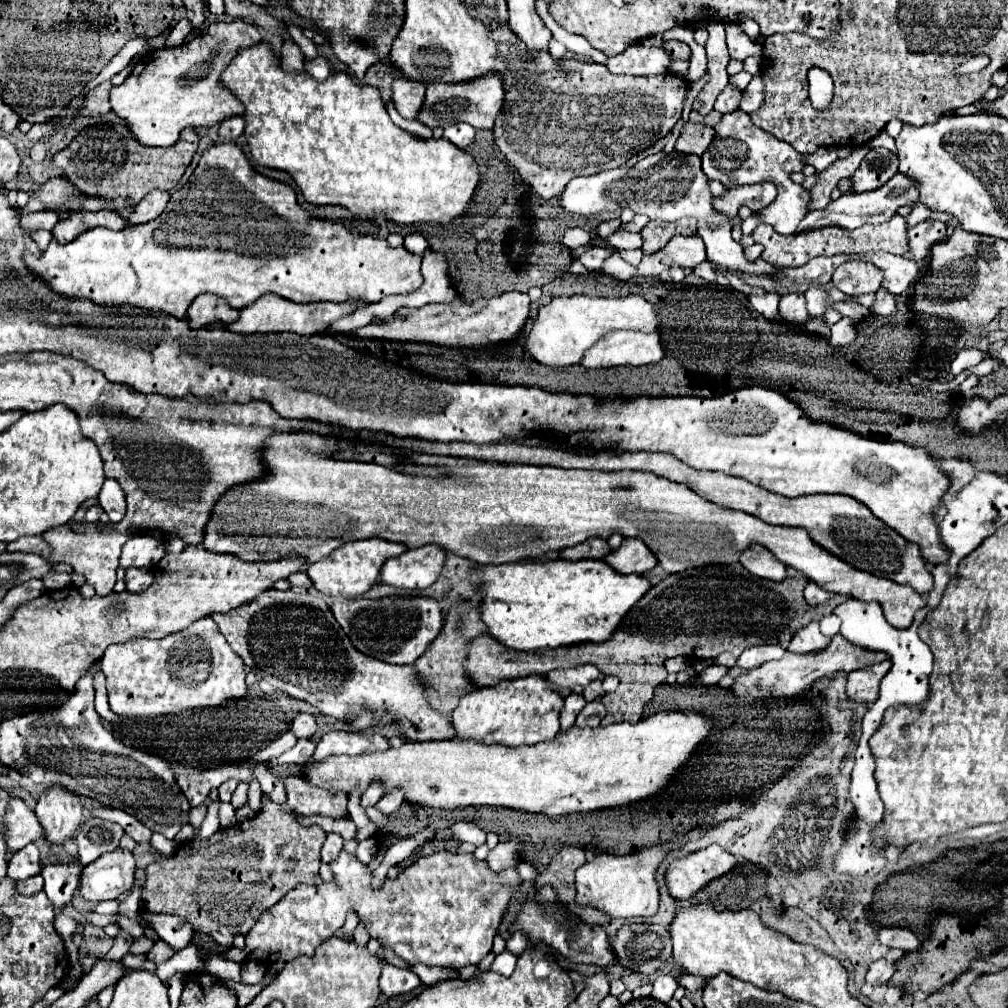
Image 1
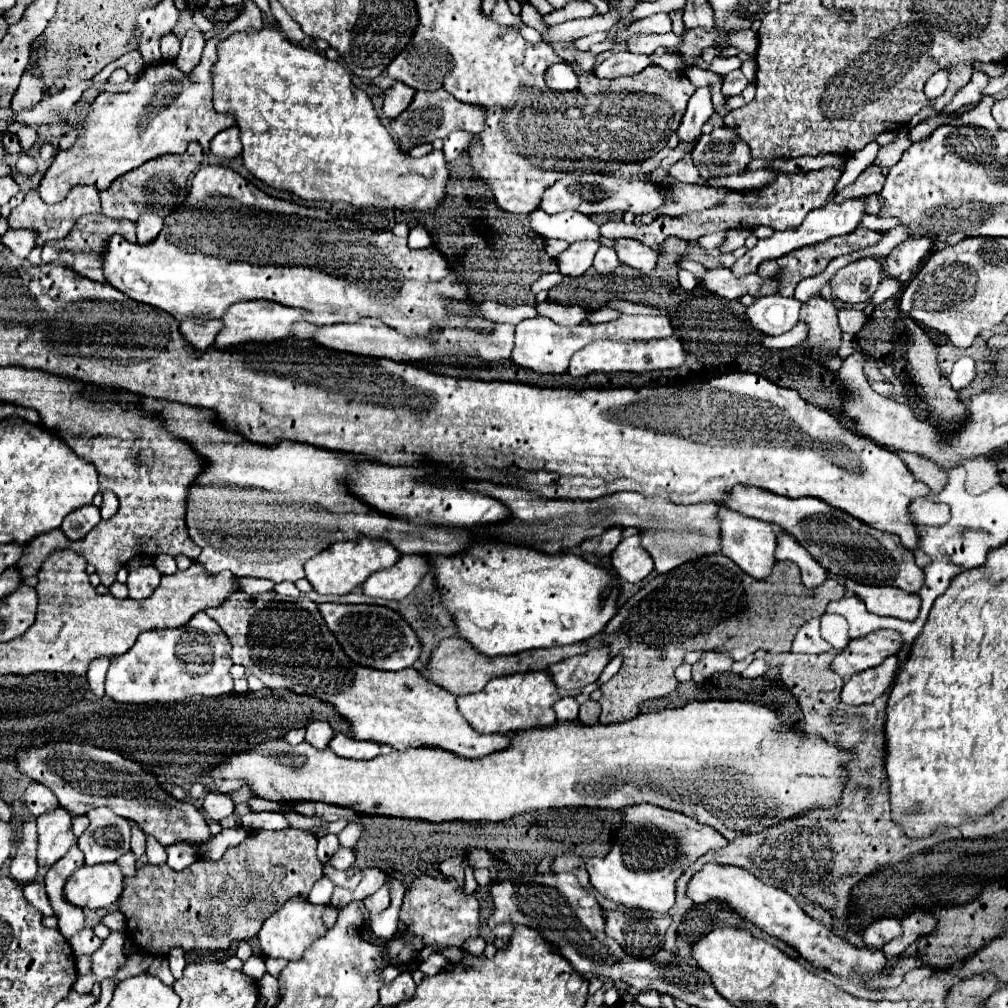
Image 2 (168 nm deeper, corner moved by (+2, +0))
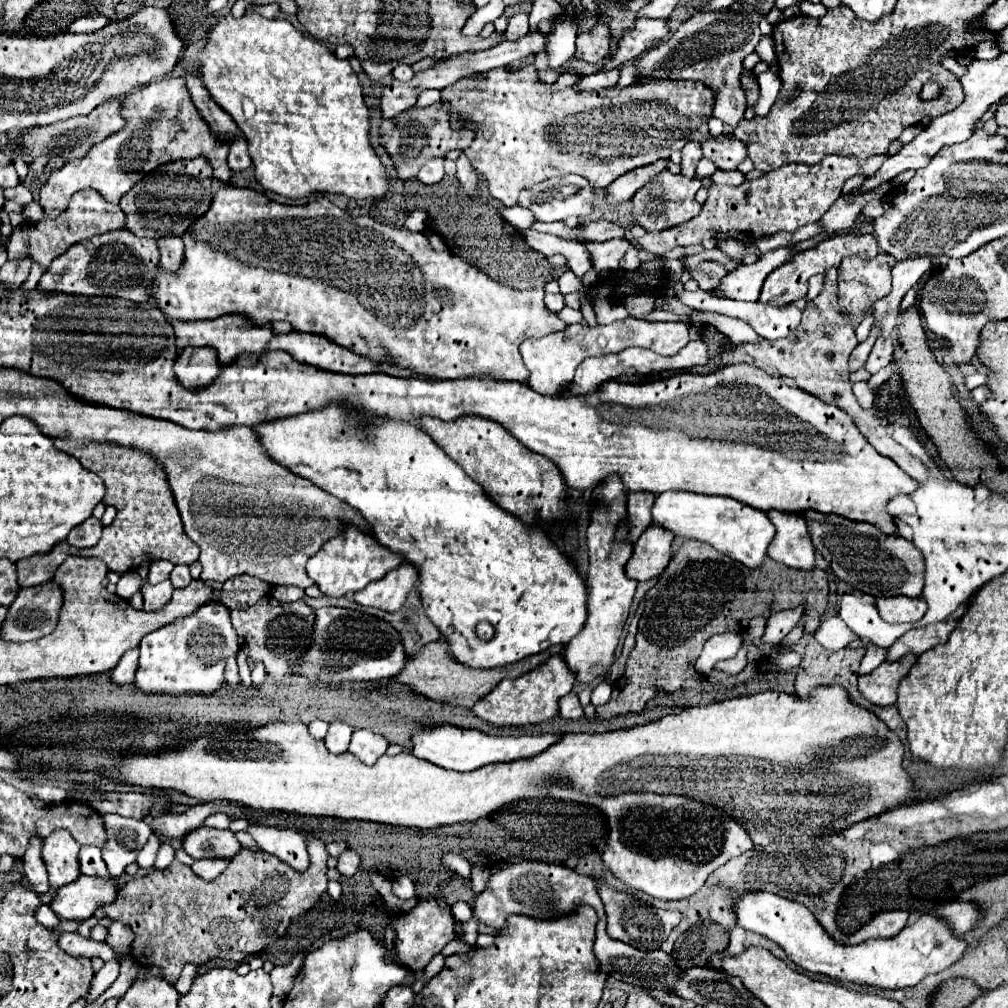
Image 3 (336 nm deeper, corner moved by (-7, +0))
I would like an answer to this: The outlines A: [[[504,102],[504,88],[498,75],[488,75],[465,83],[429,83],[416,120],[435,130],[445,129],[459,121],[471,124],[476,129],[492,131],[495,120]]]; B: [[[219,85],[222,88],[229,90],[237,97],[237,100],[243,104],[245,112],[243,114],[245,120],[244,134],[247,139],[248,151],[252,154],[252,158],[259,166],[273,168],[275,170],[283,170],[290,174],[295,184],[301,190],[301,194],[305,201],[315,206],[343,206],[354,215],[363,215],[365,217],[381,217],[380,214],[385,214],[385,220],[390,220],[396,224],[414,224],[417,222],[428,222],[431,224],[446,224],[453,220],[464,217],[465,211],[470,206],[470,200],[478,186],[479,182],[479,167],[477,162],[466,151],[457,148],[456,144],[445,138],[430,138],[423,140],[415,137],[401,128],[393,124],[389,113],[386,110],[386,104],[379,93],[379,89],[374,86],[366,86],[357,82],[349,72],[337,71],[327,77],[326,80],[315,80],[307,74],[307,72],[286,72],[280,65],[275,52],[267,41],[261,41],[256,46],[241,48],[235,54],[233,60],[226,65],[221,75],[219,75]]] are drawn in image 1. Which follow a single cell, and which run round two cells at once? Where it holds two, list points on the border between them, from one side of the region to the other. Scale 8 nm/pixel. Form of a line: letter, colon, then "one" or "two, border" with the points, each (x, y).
A: one
B: one

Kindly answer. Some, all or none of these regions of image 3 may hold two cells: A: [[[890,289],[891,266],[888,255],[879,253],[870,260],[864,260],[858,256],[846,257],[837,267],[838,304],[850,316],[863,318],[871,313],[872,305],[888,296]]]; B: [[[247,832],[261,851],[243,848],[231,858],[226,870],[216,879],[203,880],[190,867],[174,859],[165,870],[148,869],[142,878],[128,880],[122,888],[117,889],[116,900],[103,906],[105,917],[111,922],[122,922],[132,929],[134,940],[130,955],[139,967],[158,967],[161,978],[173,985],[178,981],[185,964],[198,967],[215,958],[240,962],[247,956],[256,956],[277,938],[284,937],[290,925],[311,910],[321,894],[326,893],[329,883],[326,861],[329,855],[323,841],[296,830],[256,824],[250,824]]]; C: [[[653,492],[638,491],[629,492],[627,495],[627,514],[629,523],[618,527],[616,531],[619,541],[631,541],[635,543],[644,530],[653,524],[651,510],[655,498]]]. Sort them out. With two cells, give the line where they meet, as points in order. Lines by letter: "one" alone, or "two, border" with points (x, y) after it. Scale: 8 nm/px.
A: one
B: two, border (303, 833), (310, 854), (309, 865), (303, 871), (292, 868), (272, 853), (261, 851)
C: one

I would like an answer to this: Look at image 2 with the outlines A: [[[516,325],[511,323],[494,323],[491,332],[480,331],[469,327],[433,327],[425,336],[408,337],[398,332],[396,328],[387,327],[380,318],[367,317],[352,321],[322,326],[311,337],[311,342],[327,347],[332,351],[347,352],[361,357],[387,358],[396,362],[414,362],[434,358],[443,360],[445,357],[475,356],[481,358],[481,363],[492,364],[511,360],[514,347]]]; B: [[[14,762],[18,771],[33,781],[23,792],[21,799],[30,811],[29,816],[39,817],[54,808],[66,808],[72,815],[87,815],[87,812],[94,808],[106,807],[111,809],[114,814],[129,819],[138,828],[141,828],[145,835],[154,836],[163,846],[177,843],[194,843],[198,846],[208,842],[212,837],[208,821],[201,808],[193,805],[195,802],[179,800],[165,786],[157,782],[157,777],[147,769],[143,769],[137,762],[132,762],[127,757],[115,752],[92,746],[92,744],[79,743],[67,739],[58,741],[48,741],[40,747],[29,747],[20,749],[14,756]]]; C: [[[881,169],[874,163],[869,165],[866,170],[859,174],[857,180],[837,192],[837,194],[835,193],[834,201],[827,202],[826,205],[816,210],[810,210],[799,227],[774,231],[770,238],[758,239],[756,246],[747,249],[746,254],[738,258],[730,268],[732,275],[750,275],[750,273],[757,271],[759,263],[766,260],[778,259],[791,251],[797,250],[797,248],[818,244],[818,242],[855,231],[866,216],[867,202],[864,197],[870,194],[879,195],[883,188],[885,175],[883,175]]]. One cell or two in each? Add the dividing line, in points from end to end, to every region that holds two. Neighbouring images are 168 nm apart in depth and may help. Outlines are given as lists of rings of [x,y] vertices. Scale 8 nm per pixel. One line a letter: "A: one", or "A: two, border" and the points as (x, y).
A: one
B: two, border (33, 781), (42, 783), (56, 798), (60, 806)
C: two, border (863, 197), (847, 198), (842, 202), (834, 202)

